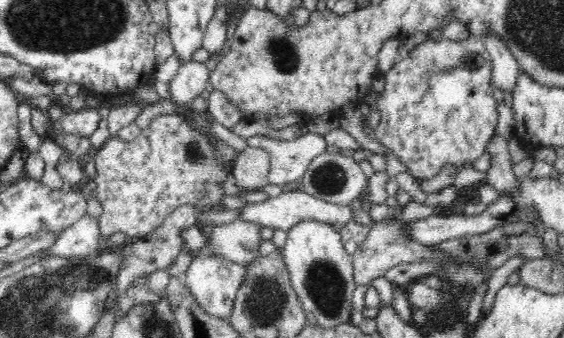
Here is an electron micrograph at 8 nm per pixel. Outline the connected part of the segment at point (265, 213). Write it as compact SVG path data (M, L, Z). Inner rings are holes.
M302 189L283 192L277 197L268 198L265 201L258 203L248 202L246 206L241 208L239 218L249 221L250 223L257 223L261 227L272 228L272 230L281 229L285 232L290 231L292 227L296 227L297 223L304 220L316 220L325 224L331 223L350 223L354 219L352 214L352 206L341 206L330 202L325 202L316 199L309 193Z

